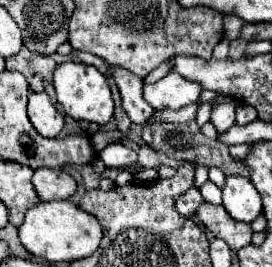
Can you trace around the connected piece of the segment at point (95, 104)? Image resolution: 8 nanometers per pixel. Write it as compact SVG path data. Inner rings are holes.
M63 62L55 68L53 84L57 92L57 102L67 116L97 124L107 124L113 118L113 98L107 78L95 66L87 66L83 62Z

